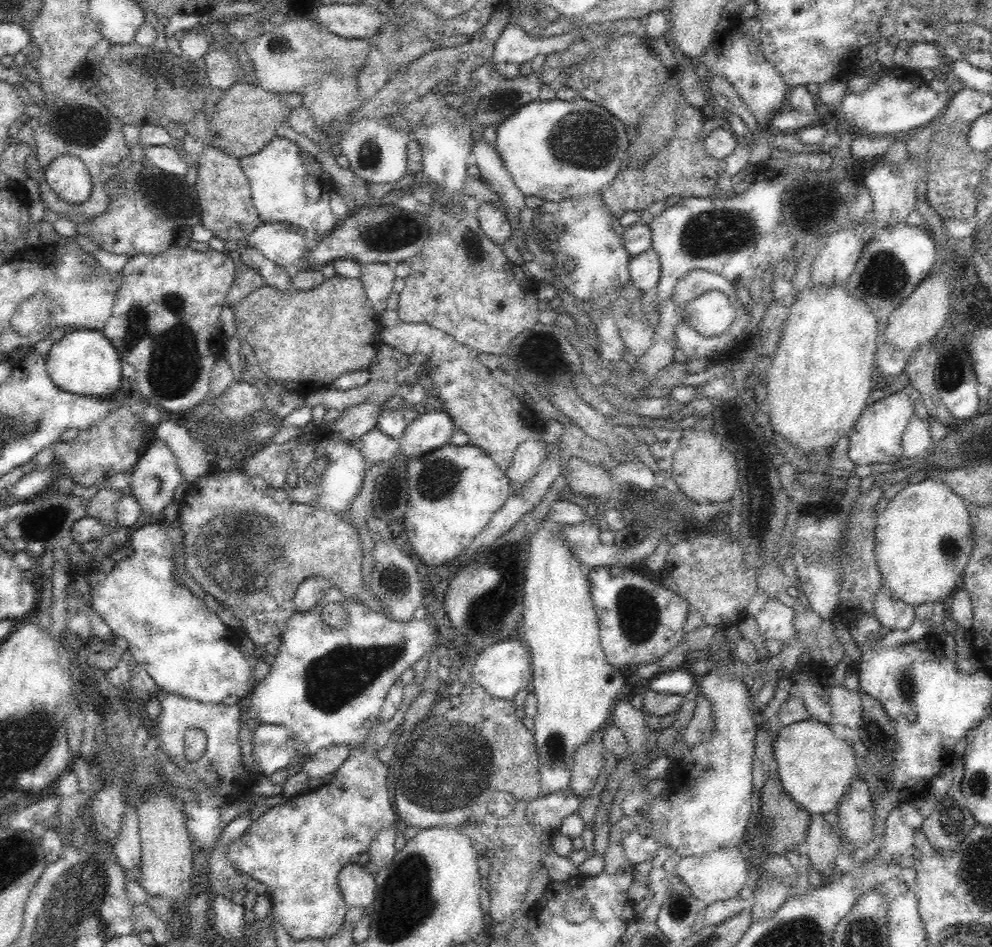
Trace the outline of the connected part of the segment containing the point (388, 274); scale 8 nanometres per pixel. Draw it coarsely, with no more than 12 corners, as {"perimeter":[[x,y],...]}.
{"perimeter":[[384,262],[361,265],[359,280],[376,314],[387,309],[396,278]]}

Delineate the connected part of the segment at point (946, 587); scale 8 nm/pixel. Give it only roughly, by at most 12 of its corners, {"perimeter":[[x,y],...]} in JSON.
{"perimeter":[[919,476],[877,515],[881,626],[956,588],[968,504]]}

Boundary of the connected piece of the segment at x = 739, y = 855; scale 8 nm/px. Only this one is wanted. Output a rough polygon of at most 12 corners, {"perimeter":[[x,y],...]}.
{"perimeter":[[744,846],[680,858],[675,876],[707,907],[738,898]]}

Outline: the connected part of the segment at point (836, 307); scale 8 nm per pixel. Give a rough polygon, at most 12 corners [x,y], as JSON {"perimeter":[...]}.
{"perimeter":[[846,284],[791,297],[769,424],[804,452],[848,434],[879,322]]}

